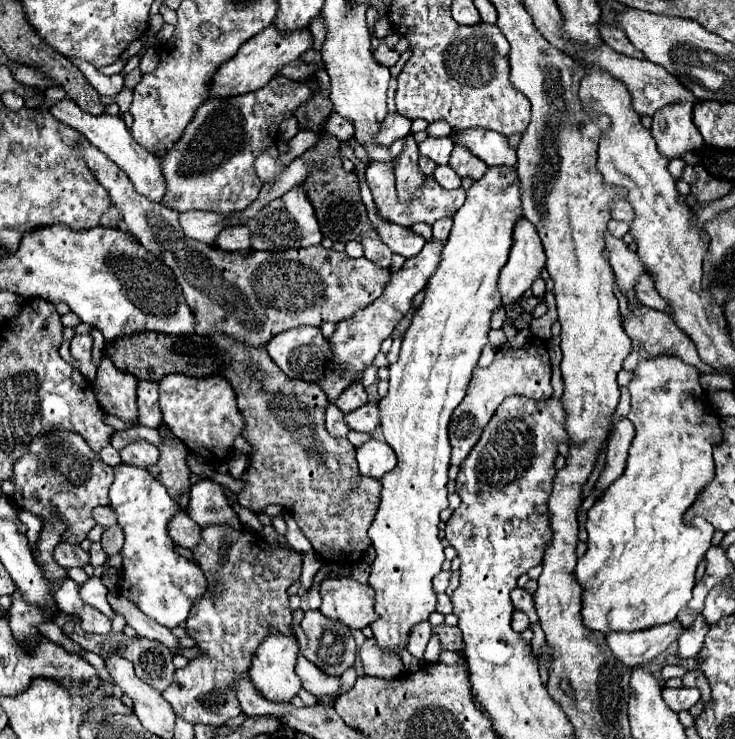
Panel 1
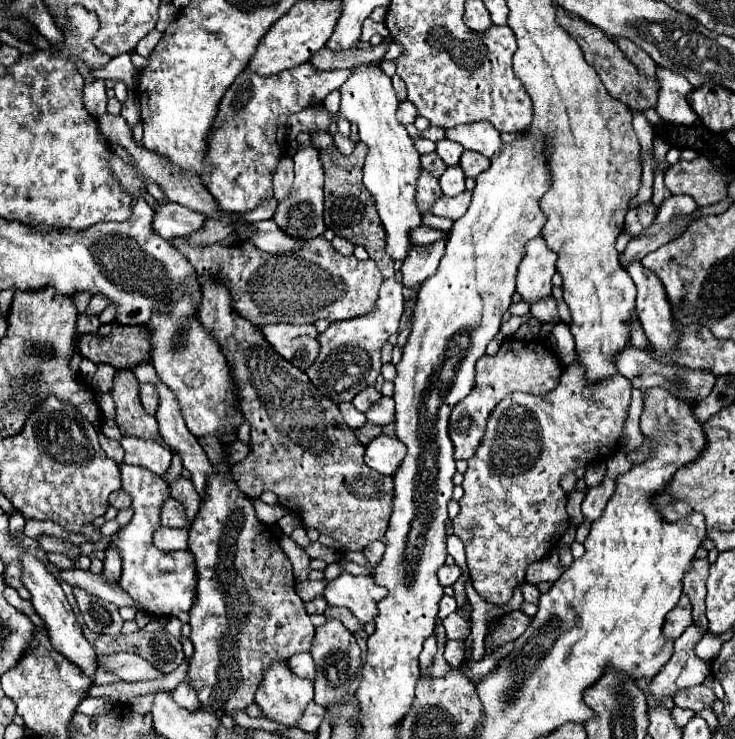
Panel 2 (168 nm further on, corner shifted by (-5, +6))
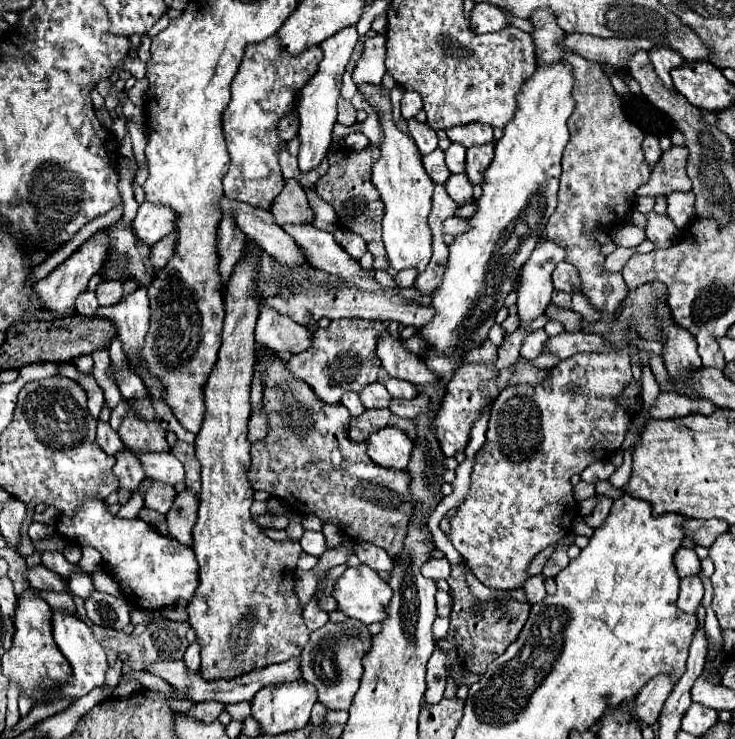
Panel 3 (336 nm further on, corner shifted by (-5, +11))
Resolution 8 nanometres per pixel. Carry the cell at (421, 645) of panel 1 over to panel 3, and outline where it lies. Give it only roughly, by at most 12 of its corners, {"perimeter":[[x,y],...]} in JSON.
{"perimeter":[[435,649],[427,663],[427,703],[443,699],[445,651]]}

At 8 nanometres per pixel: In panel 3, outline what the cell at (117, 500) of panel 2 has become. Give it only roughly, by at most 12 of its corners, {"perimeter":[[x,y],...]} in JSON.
{"perimeter":[[129,449],[117,453],[113,473],[119,489],[133,493],[145,479]]}

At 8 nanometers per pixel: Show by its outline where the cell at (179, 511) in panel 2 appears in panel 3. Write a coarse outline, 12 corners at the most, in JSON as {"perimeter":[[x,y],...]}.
{"perimeter":[[143,481],[139,491],[145,507],[169,513],[175,495],[173,485]]}

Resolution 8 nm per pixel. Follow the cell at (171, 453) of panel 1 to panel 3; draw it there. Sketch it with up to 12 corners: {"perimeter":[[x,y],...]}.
{"perimeter":[[185,489],[167,513],[169,533],[191,545],[197,495]]}

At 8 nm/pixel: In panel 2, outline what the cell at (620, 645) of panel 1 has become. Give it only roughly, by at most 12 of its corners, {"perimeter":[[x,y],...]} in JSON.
{"perimeter":[[683,594],[667,614],[665,636],[679,638],[691,624],[691,602]]}

